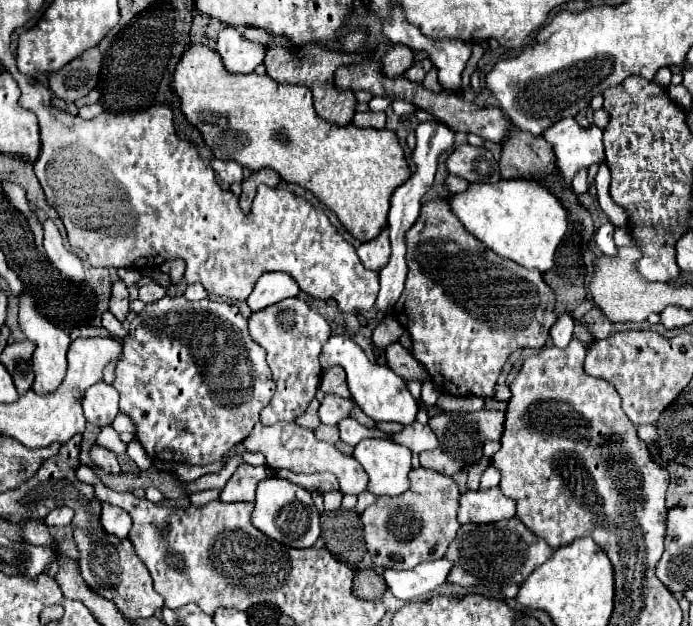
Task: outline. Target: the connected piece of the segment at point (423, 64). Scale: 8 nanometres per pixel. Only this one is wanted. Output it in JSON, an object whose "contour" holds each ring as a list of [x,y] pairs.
{"contour":[[[424,59],[424,61],[414,63],[414,65],[404,73],[404,77],[406,77],[408,81],[422,83],[422,81],[424,81],[424,77],[426,77],[426,73],[428,73],[430,69],[432,69],[432,61],[430,61],[430,59]]]}

